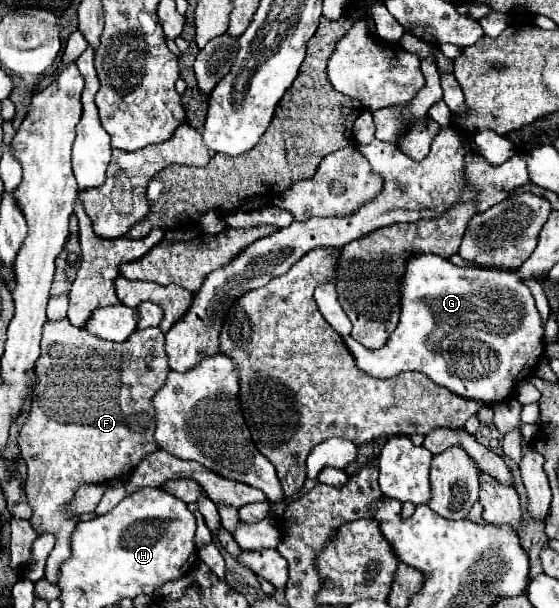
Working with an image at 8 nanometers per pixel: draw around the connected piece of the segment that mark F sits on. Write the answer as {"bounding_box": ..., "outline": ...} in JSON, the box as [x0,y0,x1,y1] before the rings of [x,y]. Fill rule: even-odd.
{"bounding_box":[19,318,170,582],"outline":[[[68,318],[60,322],[46,322],[42,336],[42,356],[38,358],[38,386],[32,392],[29,416],[19,431],[20,456],[28,464],[28,478],[24,492],[32,506],[30,524],[36,534],[54,534],[56,546],[46,562],[46,580],[56,582],[60,564],[70,556],[70,534],[76,528],[76,514],[68,510],[76,488],[80,484],[106,484],[116,478],[128,478],[136,466],[158,450],[154,440],[156,412],[152,396],[164,386],[170,372],[164,352],[164,332],[160,328],[134,330],[124,342],[108,342],[76,328]]]}

